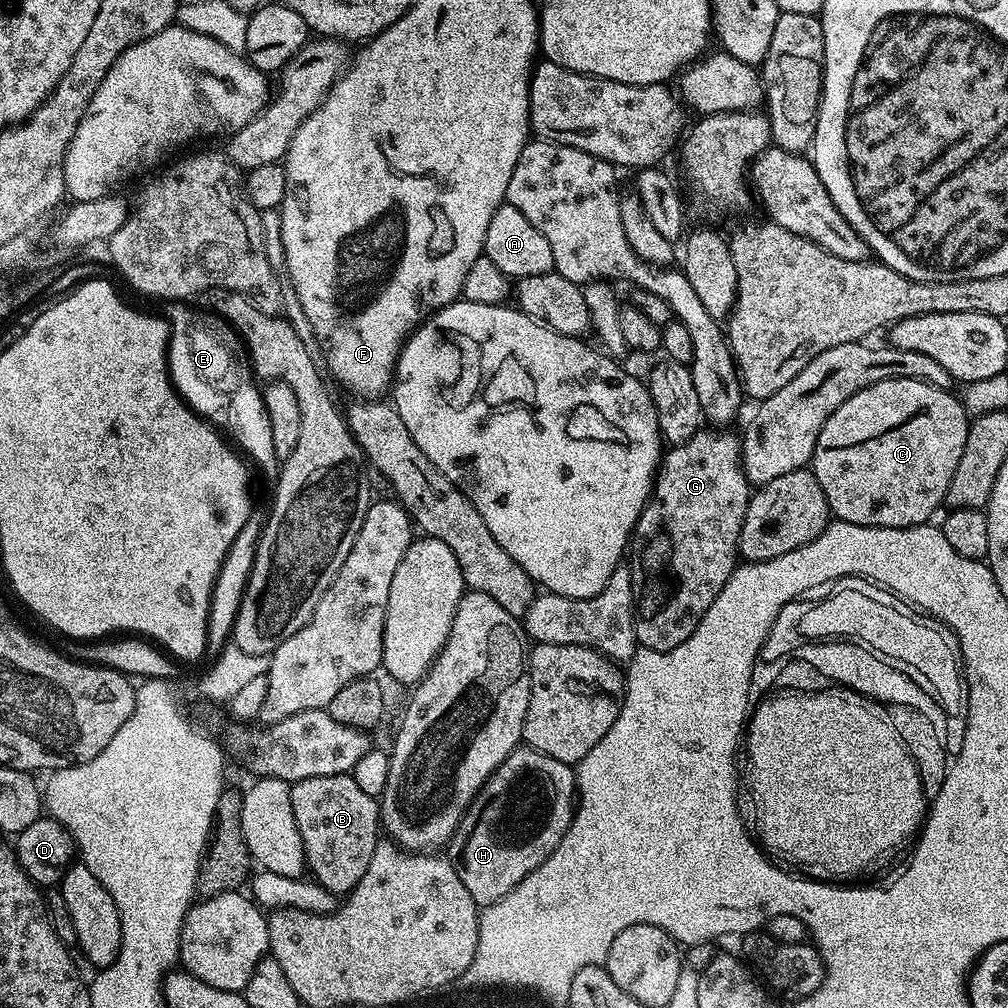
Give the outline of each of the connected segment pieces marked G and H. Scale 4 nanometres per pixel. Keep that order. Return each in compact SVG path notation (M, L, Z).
M701 430L686 443L669 447L663 453L656 474L656 483L652 485L652 496L636 523L634 536L637 541L640 539L640 560L644 563L644 589L641 592L639 589L636 602L636 639L639 647L649 648L655 652L674 650L674 646L682 646L682 642L686 642L686 638L690 638L690 634L694 634L698 622L702 622L702 614L706 614L706 610L710 610L710 602L714 602L714 598L718 598L718 590L722 590L722 586L726 586L730 574L735 570L738 563L740 531L742 530L742 522L746 518L746 506L750 495L748 475L744 472L742 459L742 440L739 435L735 436L734 433L728 432L732 430L708 431L712 432Z
M517 746L494 770L490 779L486 780L480 792L472 800L472 804L464 812L456 833L446 845L446 855L451 860L458 878L462 878L462 886L470 890L470 898L478 906L487 906L498 902L526 874L538 870L550 854L562 842L566 830L572 821L574 801L577 799L576 773L573 765L563 764L538 750L527 746Z

